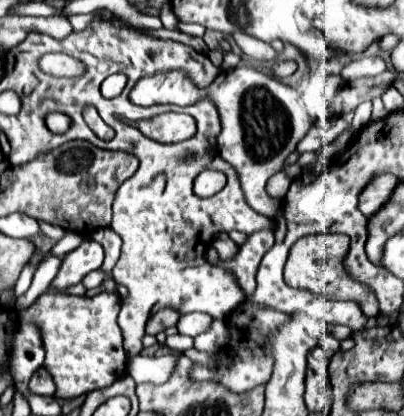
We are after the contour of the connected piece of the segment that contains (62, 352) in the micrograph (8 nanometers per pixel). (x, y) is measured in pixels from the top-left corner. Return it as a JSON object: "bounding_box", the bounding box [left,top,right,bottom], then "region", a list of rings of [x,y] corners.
{"bounding_box":[19,292,127,398],"region":[[[45,292],[27,310],[19,312],[21,324],[35,324],[41,332],[45,348],[43,368],[57,384],[55,396],[77,398],[91,390],[105,388],[127,374],[123,336],[117,326],[119,310],[121,298],[117,292],[101,292],[93,298]]]}

